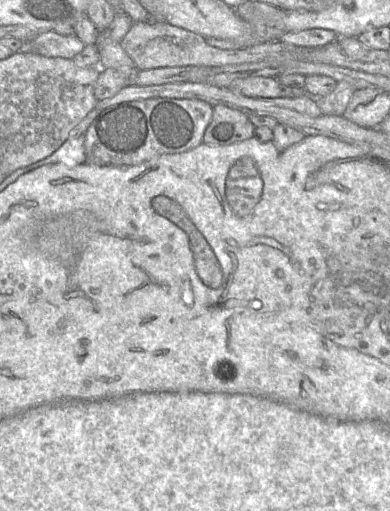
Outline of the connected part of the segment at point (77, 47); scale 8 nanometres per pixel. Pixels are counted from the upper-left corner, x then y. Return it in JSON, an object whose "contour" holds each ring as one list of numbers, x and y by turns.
{"contour":[[54,31,40,33,32,45,25,45,19,52,35,52,46,57,72,59,82,52,85,44,76,35,61,35]]}

